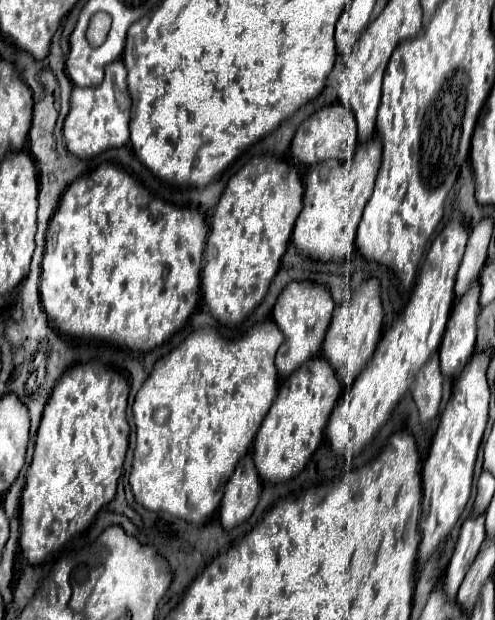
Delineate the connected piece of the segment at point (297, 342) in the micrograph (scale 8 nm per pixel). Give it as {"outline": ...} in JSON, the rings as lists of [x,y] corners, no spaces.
{"outline":[[[291,281],[277,297],[277,303],[273,307],[273,321],[283,333],[283,343],[277,351],[275,365],[281,377],[291,375],[301,363],[311,359],[323,343],[325,331],[329,327],[331,315],[335,309],[335,301],[331,297],[329,287],[311,283],[311,281]]]}

